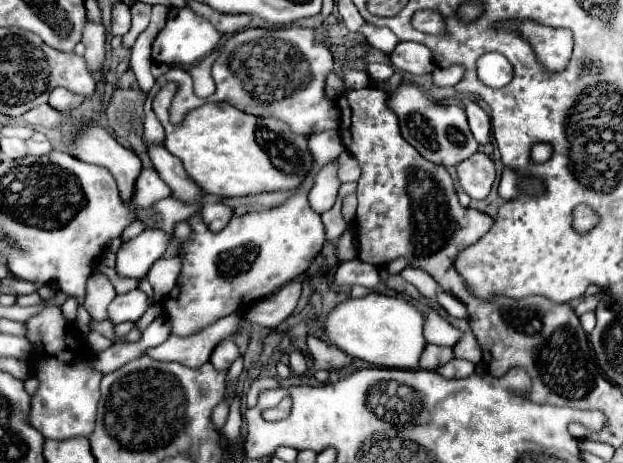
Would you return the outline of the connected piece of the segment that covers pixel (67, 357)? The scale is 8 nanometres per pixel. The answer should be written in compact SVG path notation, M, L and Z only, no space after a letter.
M45 306L41 312L37 312L25 322L25 328L25 338L31 342L35 350L33 376L37 376L39 380L39 388L31 398L31 410L27 416L29 424L51 440L69 440L77 436L87 438L95 430L97 402L101 396L99 384L103 374L91 368L81 358L83 346L69 322L63 318L61 308Z

